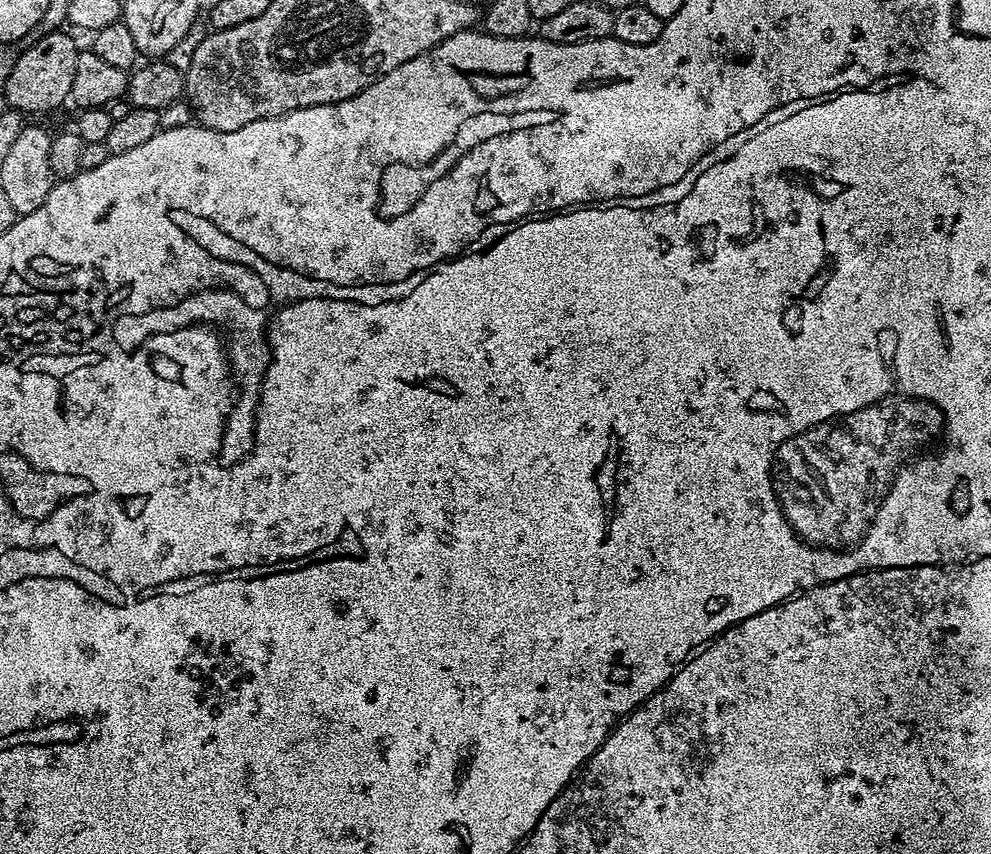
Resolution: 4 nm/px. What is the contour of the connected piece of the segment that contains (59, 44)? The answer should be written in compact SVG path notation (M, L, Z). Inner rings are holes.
M64 30L55 32L45 32L39 37L41 40L33 39L28 49L19 57L12 61L12 69L6 78L6 94L2 97L3 103L9 109L21 114L28 112L52 112L63 100L67 101L70 97L70 86L74 86L74 62L78 51L74 38Z

